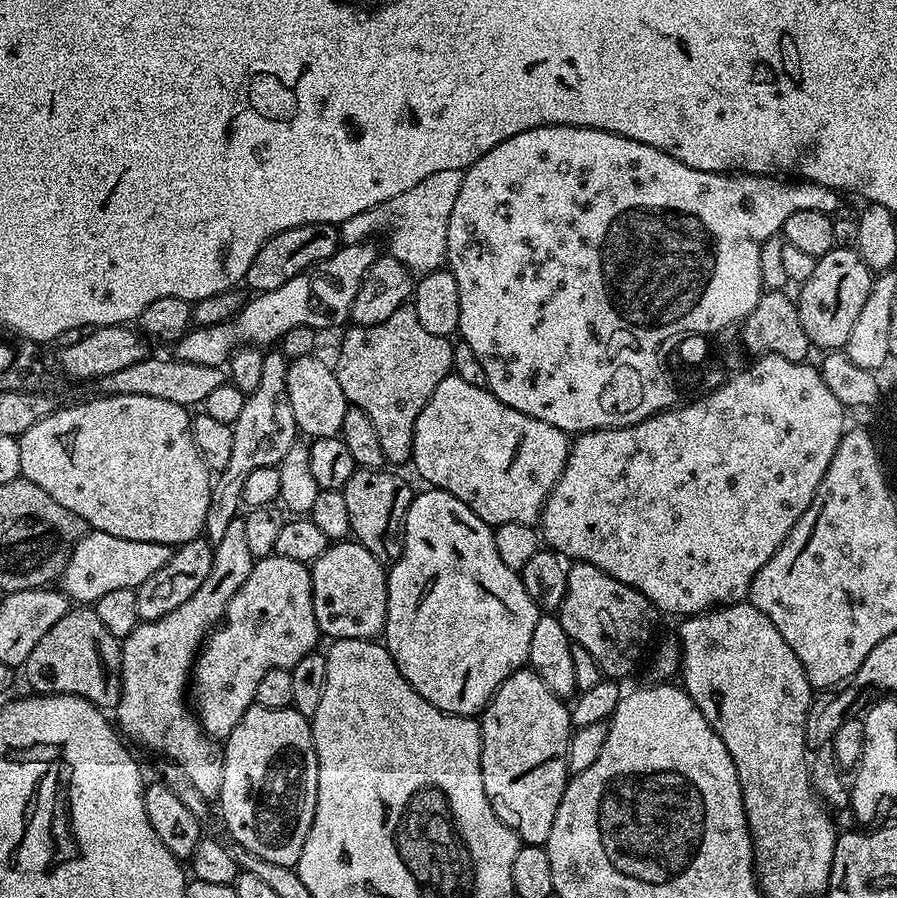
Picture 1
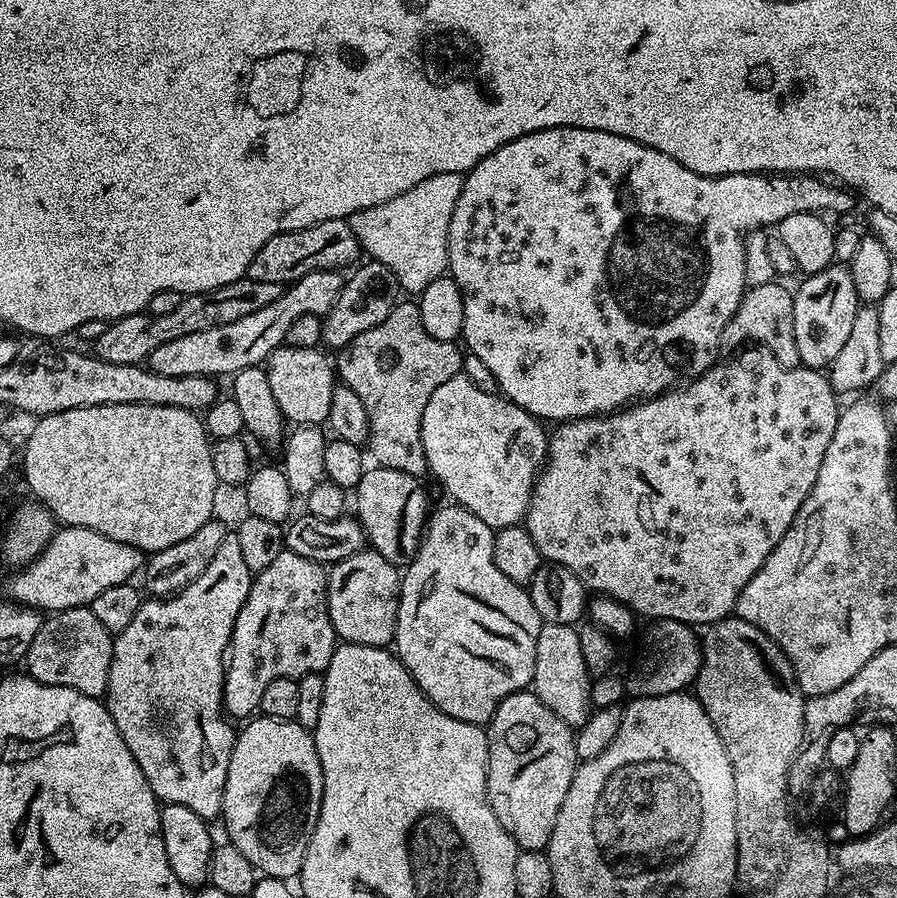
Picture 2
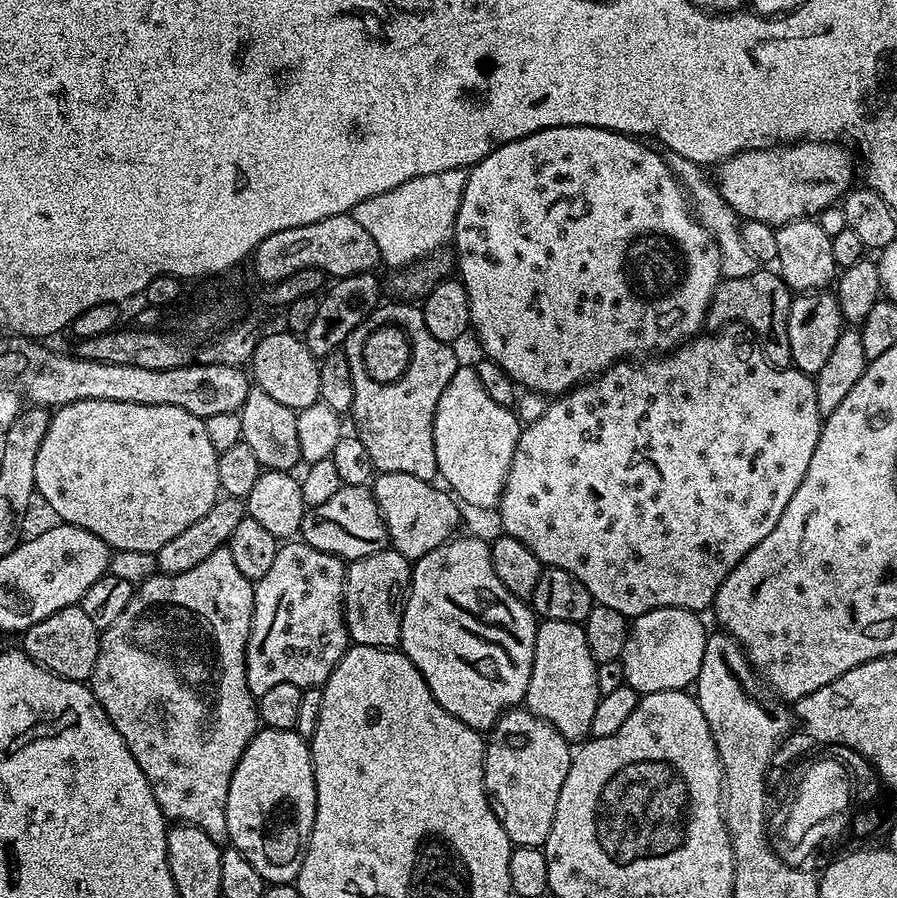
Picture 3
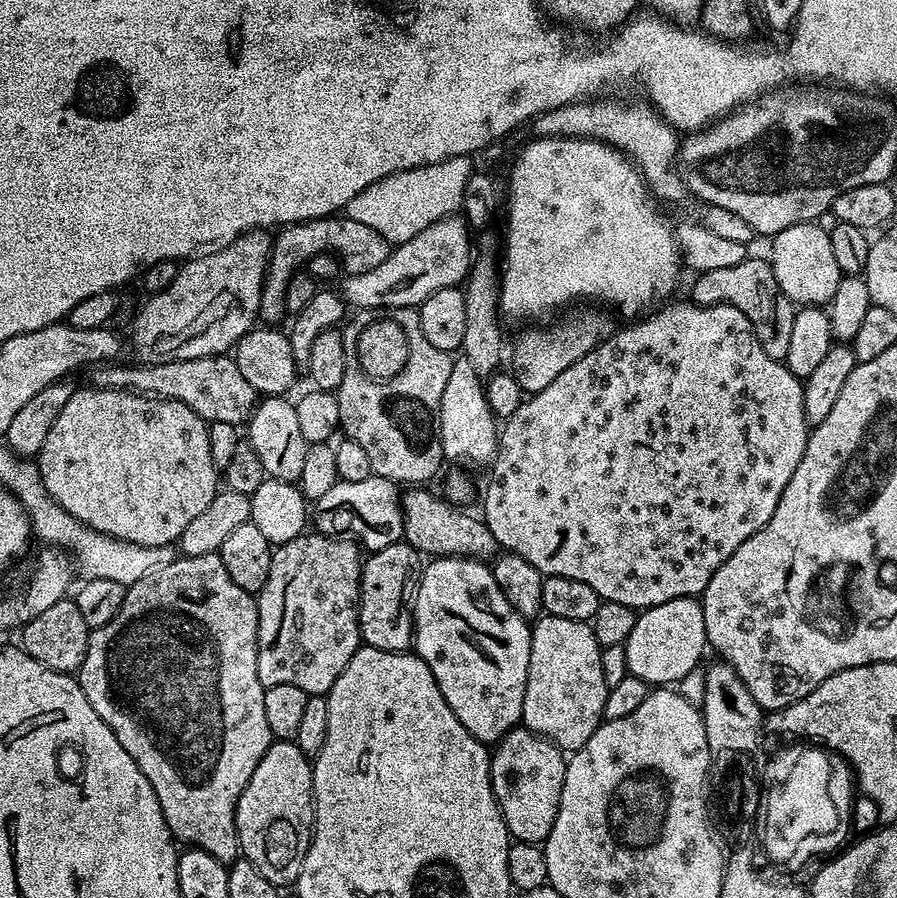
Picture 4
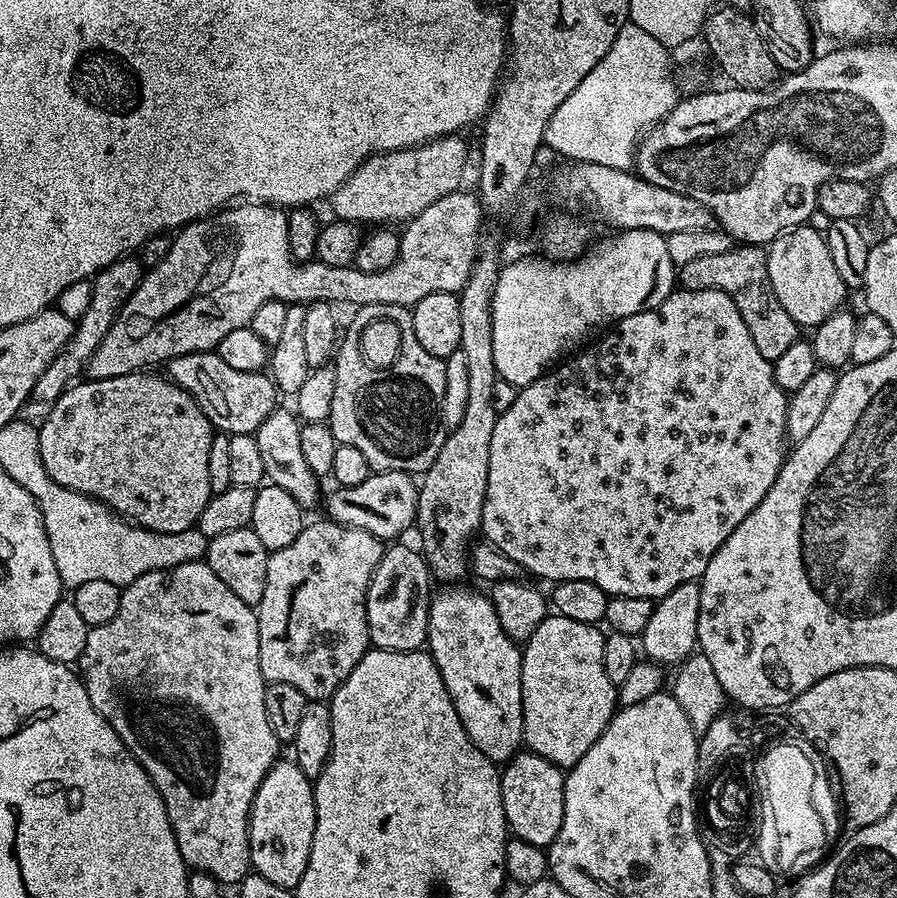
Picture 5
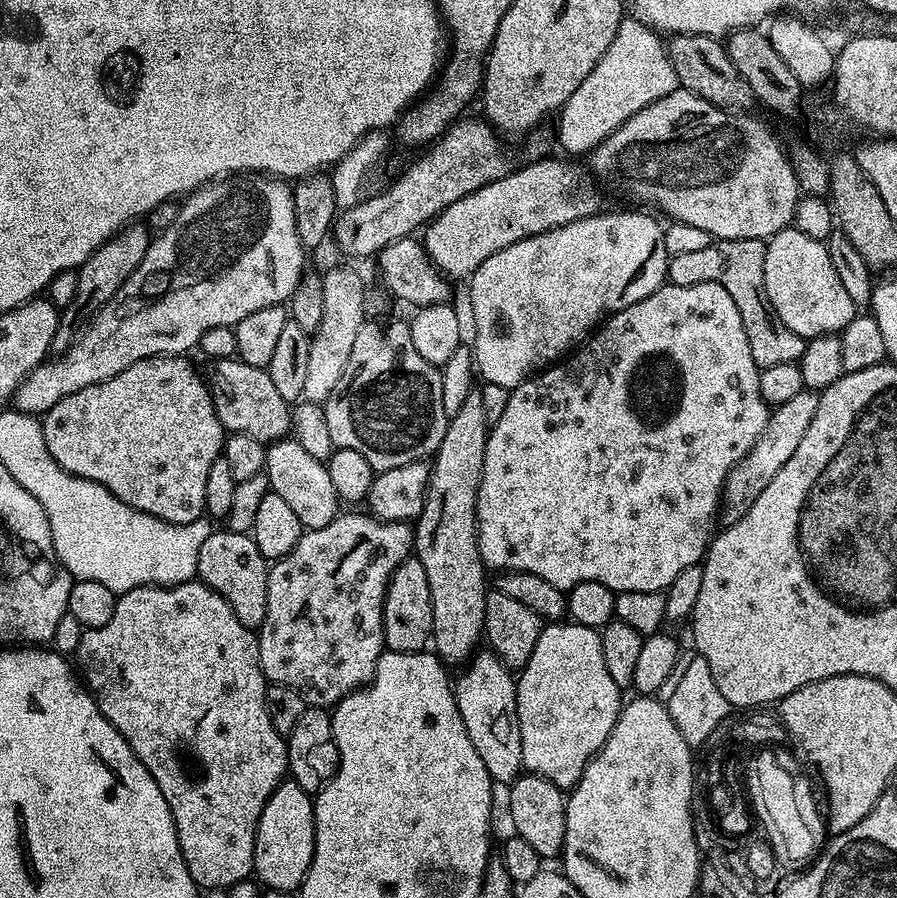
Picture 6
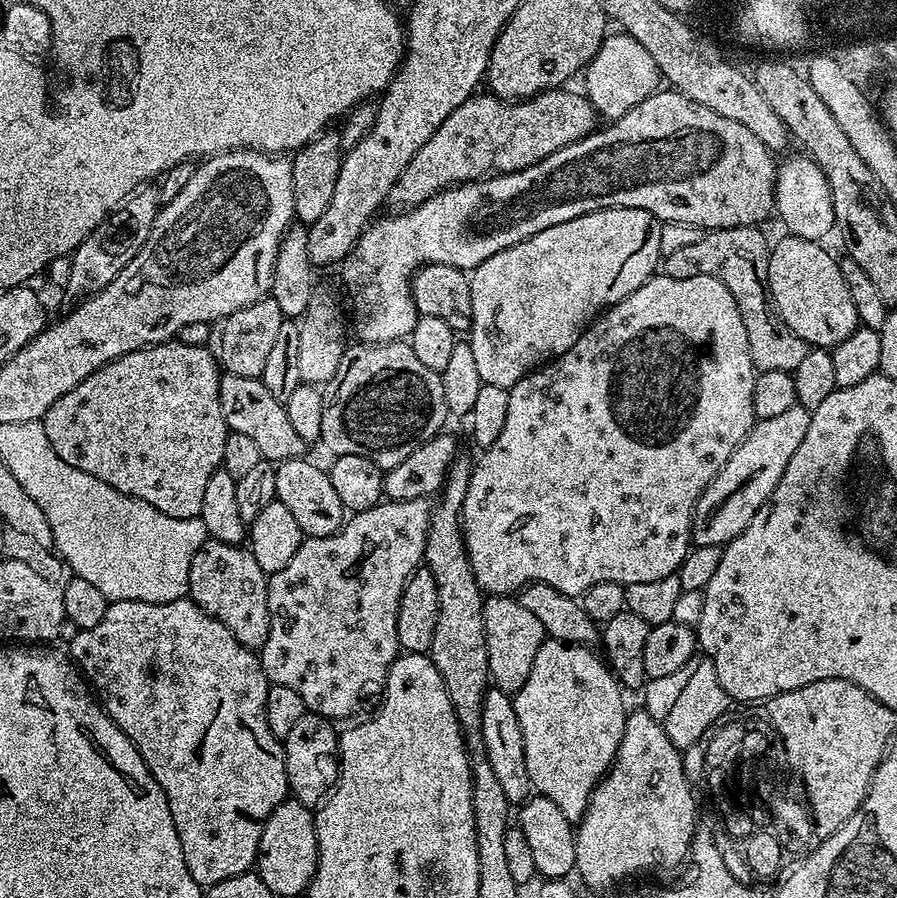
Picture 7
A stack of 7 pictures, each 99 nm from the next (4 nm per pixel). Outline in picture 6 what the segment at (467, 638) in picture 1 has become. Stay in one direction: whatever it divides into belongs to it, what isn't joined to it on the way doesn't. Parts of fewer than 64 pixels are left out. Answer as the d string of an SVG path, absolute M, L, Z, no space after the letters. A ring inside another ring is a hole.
M491 650L477 651L463 665L462 671L464 673L457 680L455 677L454 691L462 722L466 722L466 734L470 734L470 742L474 742L474 750L478 750L493 782L511 785L524 768L513 673Z

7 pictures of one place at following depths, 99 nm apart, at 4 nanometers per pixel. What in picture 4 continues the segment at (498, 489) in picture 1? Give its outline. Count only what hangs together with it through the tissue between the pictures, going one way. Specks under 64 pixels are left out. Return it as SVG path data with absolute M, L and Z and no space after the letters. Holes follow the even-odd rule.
M467 358L453 359L450 366L450 379L446 382L446 390L442 390L442 406L440 407L440 437L442 438L442 450L444 451L445 461L451 462L456 466L468 466L464 464L484 464L484 466L491 465L492 461L496 458L496 446L498 443L498 421L493 416L490 406L486 402L486 394L484 393L484 380L478 374L474 374L474 366L470 366Z

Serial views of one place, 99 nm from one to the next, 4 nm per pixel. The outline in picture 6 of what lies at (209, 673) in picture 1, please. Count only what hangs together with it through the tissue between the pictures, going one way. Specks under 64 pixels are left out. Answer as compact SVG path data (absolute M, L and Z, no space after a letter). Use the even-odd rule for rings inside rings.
M360 512L338 514L326 526L307 529L301 535L300 541L294 546L289 556L275 561L268 570L268 597L266 598L266 618L260 623L258 639L260 641L260 669L264 671L265 681L273 684L285 684L298 694L302 694L309 705L325 710L331 709L343 698L349 696L357 688L363 688L371 681L378 666L378 658L385 652L384 627L382 614L384 613L384 594L392 577L392 571L400 563L408 559L414 548L414 528L405 521L379 520L372 514L363 516Z

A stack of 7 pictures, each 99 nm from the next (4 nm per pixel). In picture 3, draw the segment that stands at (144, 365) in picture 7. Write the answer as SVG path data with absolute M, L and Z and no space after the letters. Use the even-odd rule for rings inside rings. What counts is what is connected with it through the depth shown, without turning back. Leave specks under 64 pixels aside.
M79 400L52 412L46 438L38 446L38 462L34 462L36 491L63 523L90 530L109 549L154 554L216 504L221 495L217 455L204 420L182 406Z

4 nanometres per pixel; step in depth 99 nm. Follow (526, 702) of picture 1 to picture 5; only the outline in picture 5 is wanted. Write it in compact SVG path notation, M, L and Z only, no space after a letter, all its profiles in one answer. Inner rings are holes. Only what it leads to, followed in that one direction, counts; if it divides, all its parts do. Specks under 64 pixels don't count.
M521 750L503 765L500 773L500 789L502 790L502 810L506 810L506 822L511 835L517 840L525 840L534 846L547 849L554 842L558 830L562 830L564 817L564 778L565 773L546 758L527 750Z

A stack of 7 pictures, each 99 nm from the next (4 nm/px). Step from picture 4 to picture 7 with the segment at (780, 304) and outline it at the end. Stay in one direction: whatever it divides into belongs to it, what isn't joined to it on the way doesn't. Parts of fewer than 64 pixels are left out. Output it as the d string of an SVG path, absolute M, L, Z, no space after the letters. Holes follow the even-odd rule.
M756 226L705 231L698 242L667 252L662 260L662 272L670 278L718 278L726 290L734 294L734 302L738 302L738 314L742 314L742 326L746 326L746 342L750 346L750 358L757 372L782 370L793 373L802 363L802 358L806 358L810 345L798 338L798 334L794 334L794 330L790 330L790 326L786 326L773 311L767 285L770 240L760 231Z

